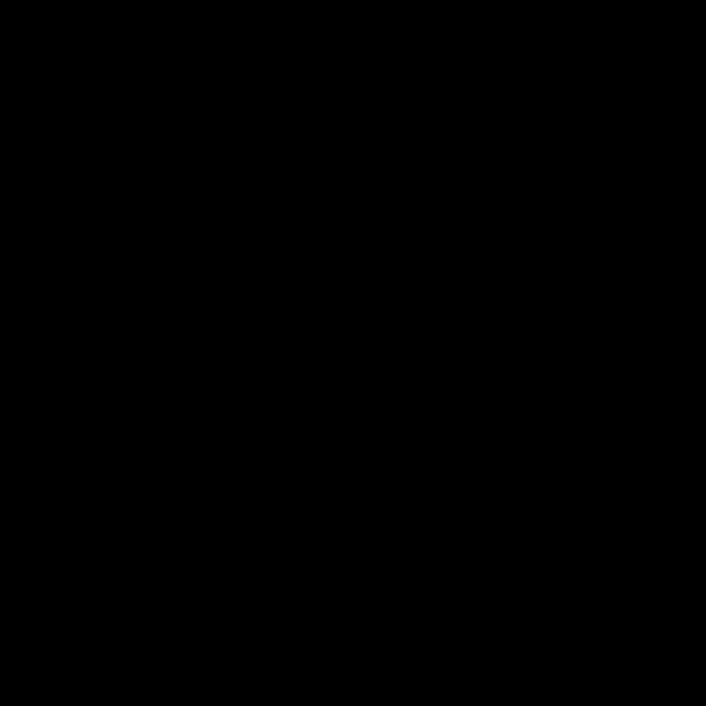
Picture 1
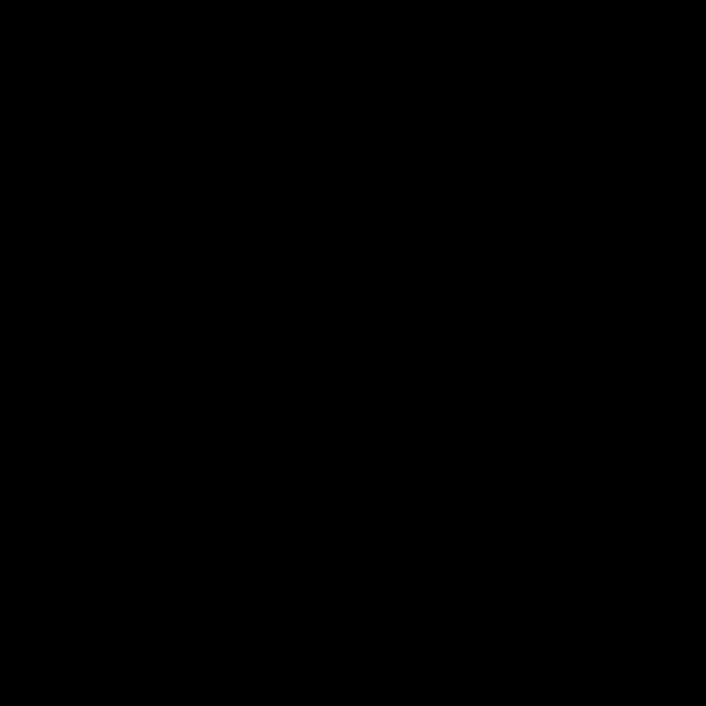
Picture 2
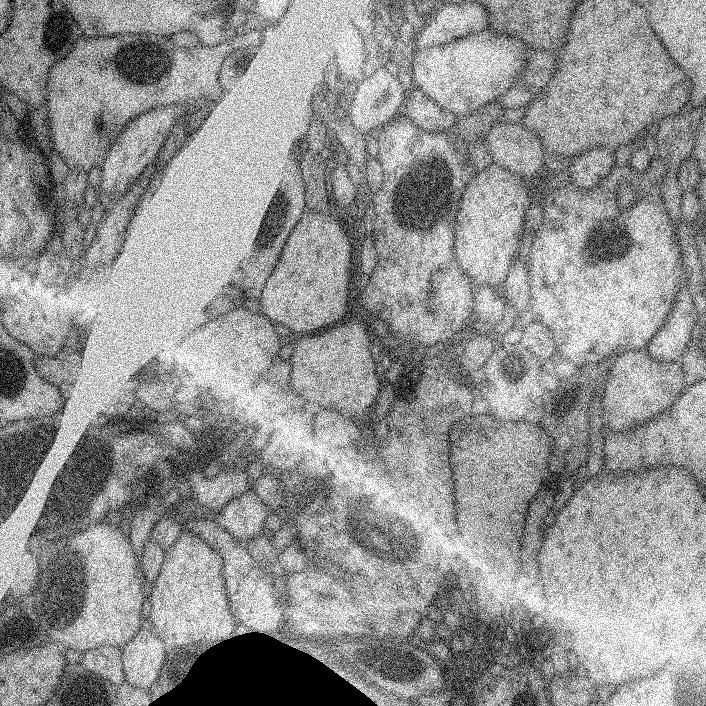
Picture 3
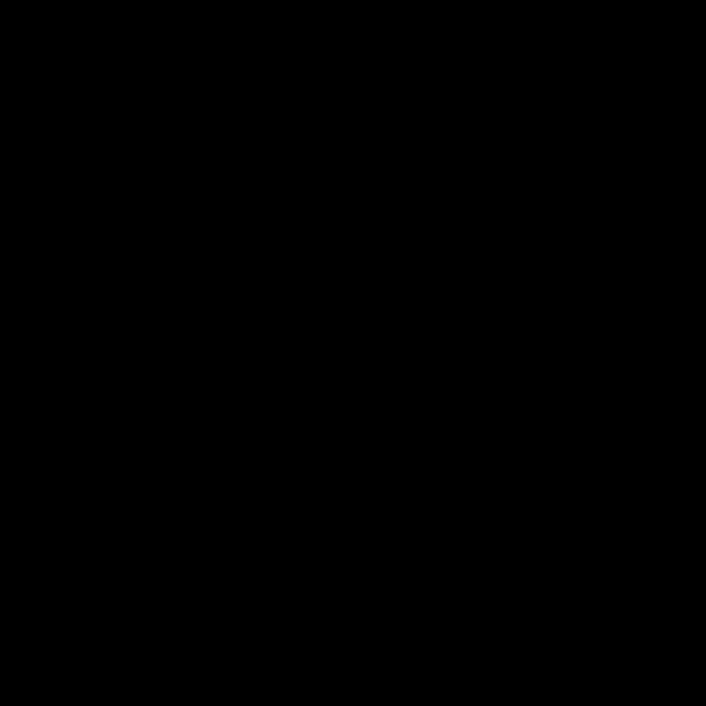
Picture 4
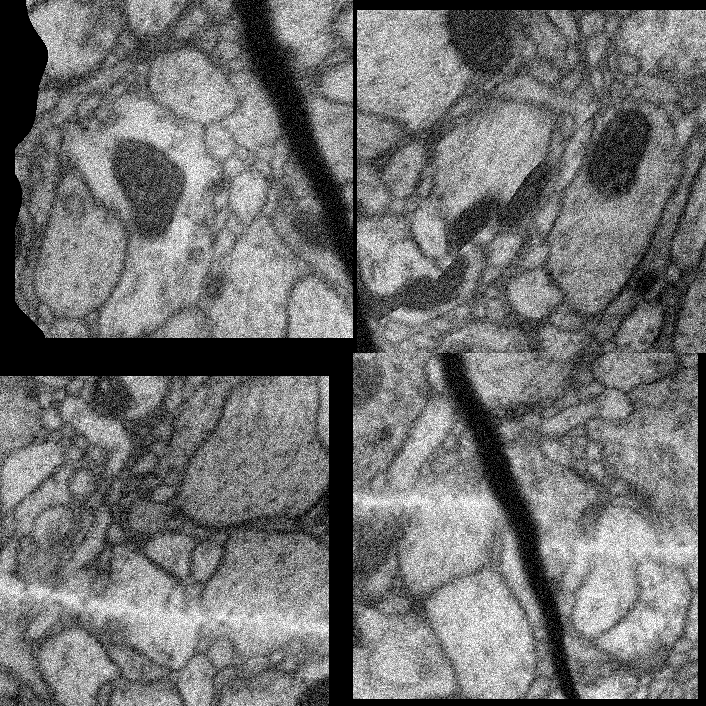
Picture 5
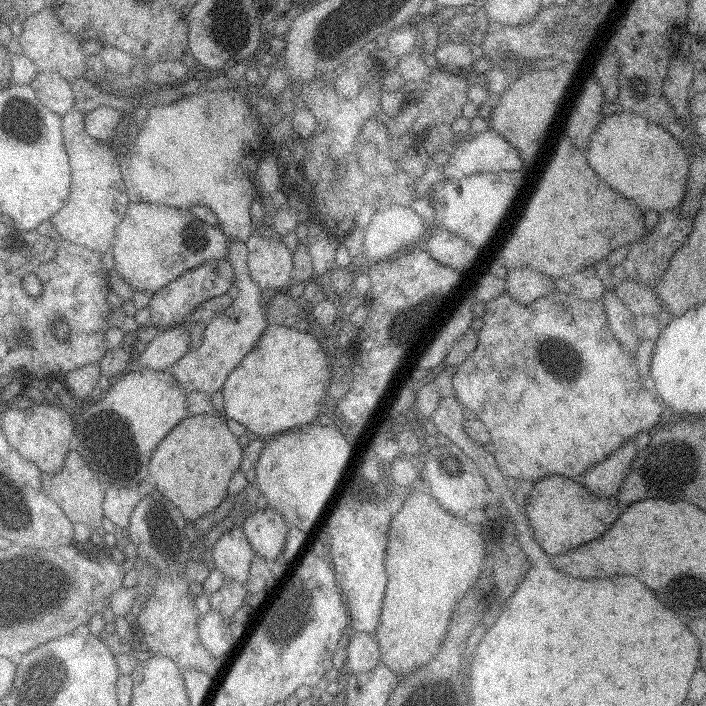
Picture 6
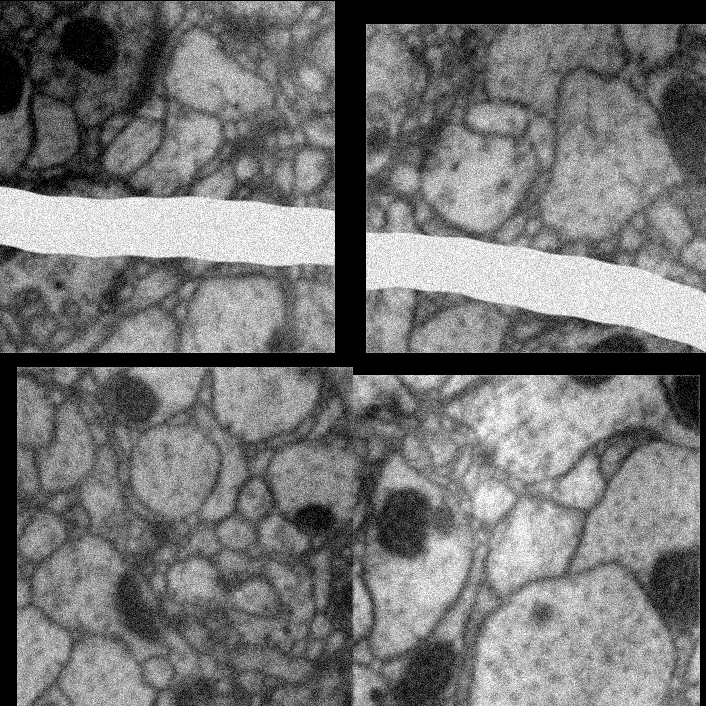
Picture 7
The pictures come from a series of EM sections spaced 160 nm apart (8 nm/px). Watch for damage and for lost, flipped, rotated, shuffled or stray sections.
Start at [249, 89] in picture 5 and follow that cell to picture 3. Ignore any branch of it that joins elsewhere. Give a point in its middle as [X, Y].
[70, 372]

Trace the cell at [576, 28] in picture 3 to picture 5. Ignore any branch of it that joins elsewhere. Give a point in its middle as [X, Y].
[267, 588]

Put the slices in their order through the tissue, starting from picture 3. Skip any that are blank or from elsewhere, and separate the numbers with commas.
3, 6, 7, 5

